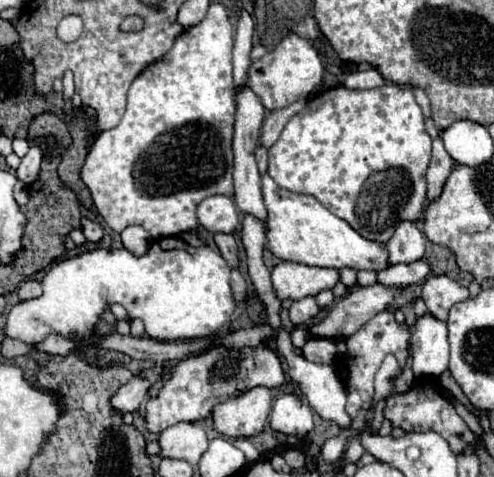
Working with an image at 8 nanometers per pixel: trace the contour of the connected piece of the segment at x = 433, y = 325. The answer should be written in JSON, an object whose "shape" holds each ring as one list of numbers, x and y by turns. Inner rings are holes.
{"shape":[[426,313,412,329,412,371,416,377,438,377,448,369,448,329,444,321]]}

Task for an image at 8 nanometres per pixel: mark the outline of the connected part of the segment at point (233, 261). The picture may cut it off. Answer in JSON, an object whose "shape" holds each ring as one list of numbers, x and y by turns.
{"shape":[[216,233,214,241,216,241,222,257,230,265,230,269,236,269,238,267,238,253,236,253,236,241,234,241,234,237,232,235,224,235,224,233]]}

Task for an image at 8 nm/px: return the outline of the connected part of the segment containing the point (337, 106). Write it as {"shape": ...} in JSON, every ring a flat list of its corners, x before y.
{"shape":[[386,83,382,87,374,87,374,89,346,89,342,85,328,89,320,95,316,95,314,99,310,99,304,109,300,113,296,113,286,127,282,129,280,139,270,147,268,151,268,175,282,187,282,189,290,189,292,193,306,193,316,197,326,209,330,209,330,213,334,213,336,217,344,219,356,233,360,233,362,237,370,239,370,241,378,241,380,245,386,245,386,241,390,241,390,237,394,235,394,229,398,227,398,221,418,221,424,213,424,205,426,205,426,169,430,163,430,151,432,151,432,139,424,129,424,115,420,105,414,99,414,93,408,85,396,85,396,83]]}

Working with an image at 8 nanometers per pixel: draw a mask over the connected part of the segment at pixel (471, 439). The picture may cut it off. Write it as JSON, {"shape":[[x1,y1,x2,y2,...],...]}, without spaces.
{"shape":[[420,379,416,385,412,385,404,393,392,393,386,397,386,407,384,407,384,419,392,423,392,427,400,427,406,433,410,431,436,431,440,433,454,455,462,453,466,445,476,445,478,437,466,427,464,419,456,413,452,401,446,397,444,389,434,381,434,379]]}

